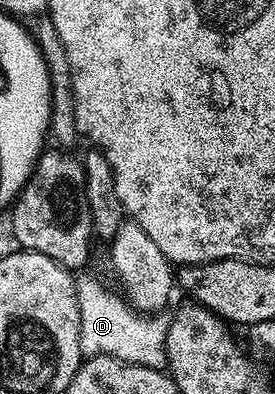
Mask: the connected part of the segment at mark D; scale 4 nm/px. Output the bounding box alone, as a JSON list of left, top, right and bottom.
[76,275,172,369]

